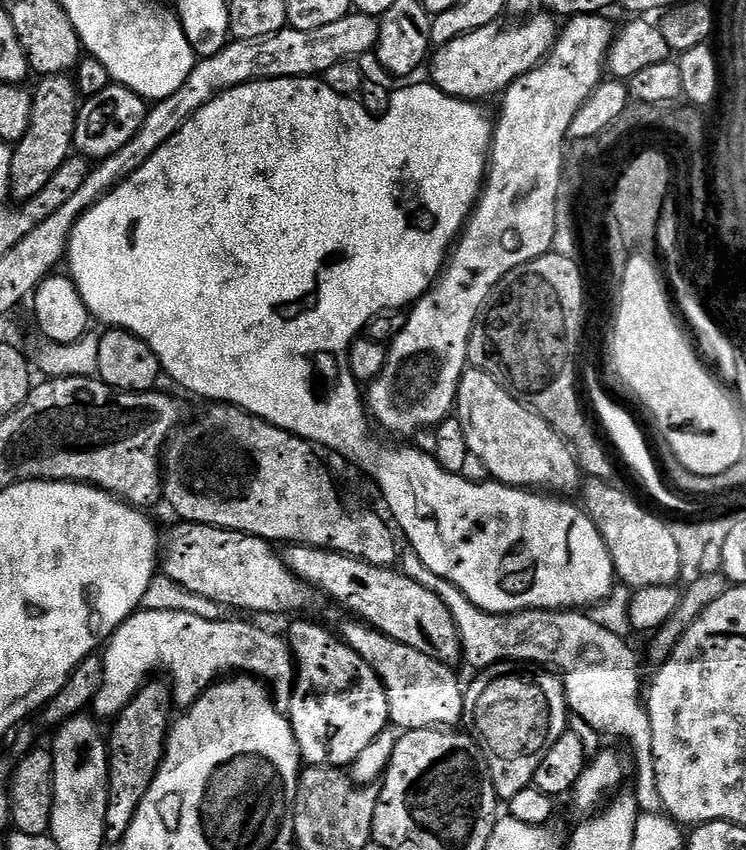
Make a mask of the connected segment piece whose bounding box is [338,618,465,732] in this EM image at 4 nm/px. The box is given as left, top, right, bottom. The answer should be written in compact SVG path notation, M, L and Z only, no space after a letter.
M348 618L348 621L338 629L338 635L345 644L350 646L361 656L367 664L372 667L374 674L382 682L388 699L388 719L395 727L401 730L413 732L419 728L438 728L441 730L452 730L457 727L459 720L465 719L464 694L465 689L460 688L460 680L455 676L449 665L438 662L422 650L414 650L414 646L406 646L394 638L390 638L384 632L377 632L370 624L365 624L359 618Z

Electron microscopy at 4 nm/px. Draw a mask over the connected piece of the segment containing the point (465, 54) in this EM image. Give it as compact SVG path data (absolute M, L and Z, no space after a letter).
M548 14L536 15L512 22L516 24L497 22L482 26L470 34L439 45L430 56L431 83L440 92L459 100L484 102L487 96L499 97L519 76L533 72L556 45L557 21Z

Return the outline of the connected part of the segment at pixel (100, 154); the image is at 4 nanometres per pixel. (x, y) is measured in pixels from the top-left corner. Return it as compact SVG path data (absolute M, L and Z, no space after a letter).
M112 82L100 94L85 99L76 113L76 129L72 139L75 151L92 162L104 160L110 154L122 150L142 126L149 105L144 97Z

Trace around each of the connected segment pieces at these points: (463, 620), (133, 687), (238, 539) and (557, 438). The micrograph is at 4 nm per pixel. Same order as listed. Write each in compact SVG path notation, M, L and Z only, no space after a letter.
M411 546L405 547L399 553L398 564L405 576L414 578L418 582L438 596L446 604L446 610L450 612L454 620L454 626L458 628L460 641L464 647L463 663L469 664L475 670L495 668L497 666L536 666L532 664L544 664L545 669L559 674L564 681L564 696L568 699L568 711L573 716L582 718L582 721L592 727L601 737L625 736L632 743L636 751L636 789L634 795L636 804L641 813L645 815L659 815L663 811L661 795L657 790L657 778L654 775L654 738L650 734L650 718L647 707L642 703L642 686L640 690L640 670L636 666L636 656L627 643L625 637L612 634L605 627L592 622L588 614L580 610L533 610L531 612L483 612L481 608L475 608L448 580L442 579L434 570L427 568L422 562L420 553Z
M137 610L129 616L128 621L123 624L120 629L112 635L111 640L107 641L106 647L103 649L102 655L104 657L104 677L102 678L102 686L98 690L98 694L92 699L91 711L95 713L97 717L108 716L107 718L115 718L125 706L130 703L136 692L144 687L148 676L151 672L165 672L169 676L167 679L170 681L170 696L173 701L176 700L180 703L180 706L187 706L193 704L198 697L205 690L207 690L211 684L215 684L217 680L221 679L225 674L247 674L255 676L261 681L269 682L268 680L276 680L279 676L284 676L293 671L294 668L294 653L291 648L288 647L288 641L283 635L275 636L272 632L267 632L264 628L259 628L256 624L247 624L247 619L236 618L240 620L227 620L227 618L221 618L219 620L207 620L206 618L198 618L196 614L182 614L181 612L174 612L172 610Z
M176 522L176 525L162 536L162 572L163 575L169 576L178 586L190 590L190 594L198 594L202 598L210 598L210 602L220 605L221 609L237 608L237 613L248 614L244 612L261 612L264 616L288 616L291 612L300 612L296 614L312 614L315 608L320 608L326 604L326 597L323 592L319 592L314 586L310 586L302 578L298 578L284 565L281 553L275 552L273 545L264 540L261 536L248 536L244 532L231 532L225 528L215 528L209 524L190 524L187 522Z
M466 370L460 379L456 391L455 415L462 422L462 431L466 433L466 442L471 455L486 462L489 477L495 483L508 484L512 488L543 490L548 494L568 494L581 487L582 469L567 440L556 432L527 404L517 400L493 376L479 370Z

